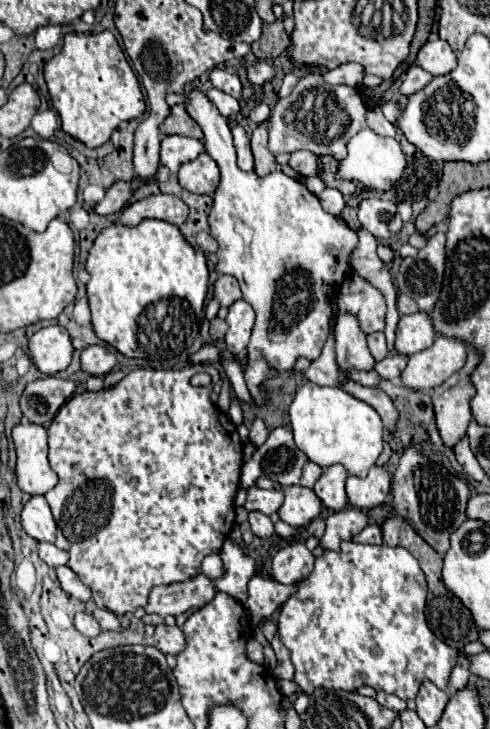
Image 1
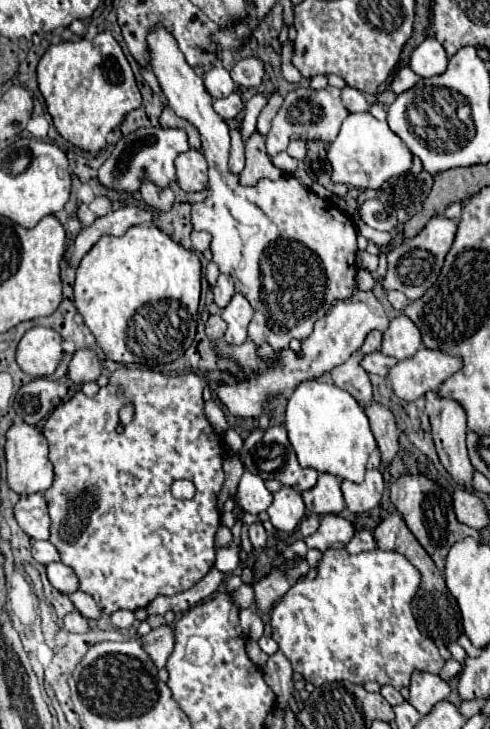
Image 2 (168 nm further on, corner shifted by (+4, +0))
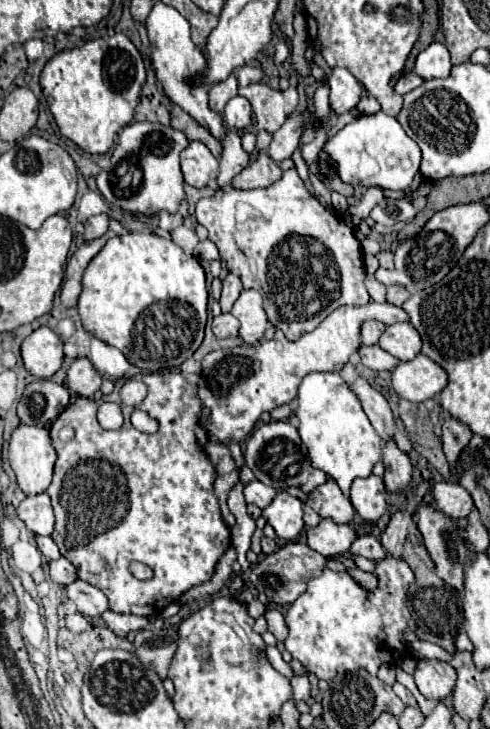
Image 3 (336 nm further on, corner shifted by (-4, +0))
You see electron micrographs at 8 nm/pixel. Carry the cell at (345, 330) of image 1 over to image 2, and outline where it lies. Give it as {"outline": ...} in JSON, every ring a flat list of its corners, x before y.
{"outline":[[354,353,346,363,334,367,330,371,330,377,336,387,348,391,360,405,368,405,372,401,372,385,360,361,362,353]]}

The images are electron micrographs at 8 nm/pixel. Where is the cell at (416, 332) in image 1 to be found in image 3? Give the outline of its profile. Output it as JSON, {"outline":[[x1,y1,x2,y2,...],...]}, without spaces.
{"outline":[[396,323,386,327,378,345,400,361,410,361,420,353,422,339,412,323]]}

